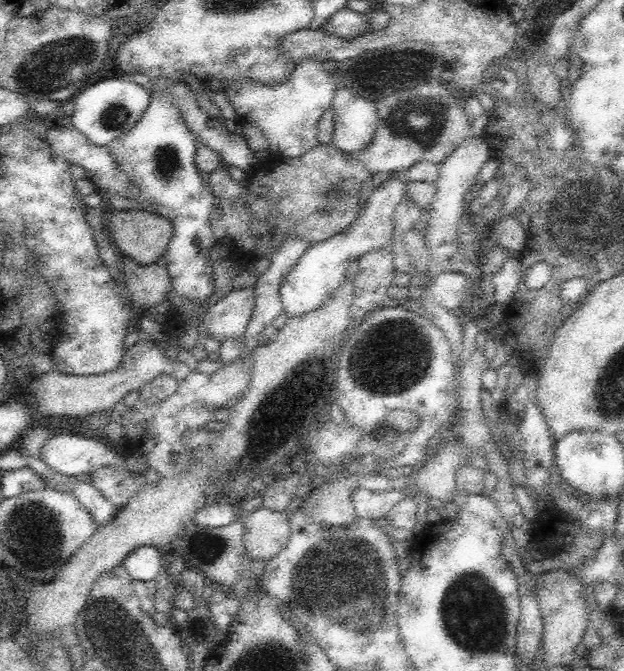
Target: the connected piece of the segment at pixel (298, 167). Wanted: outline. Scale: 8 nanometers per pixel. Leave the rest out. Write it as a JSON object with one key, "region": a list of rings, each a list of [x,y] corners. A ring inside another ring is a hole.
{"region":[[[332,142],[328,144],[316,144],[315,148],[308,150],[298,158],[281,158],[276,154],[270,154],[268,160],[261,159],[254,165],[252,172],[246,172],[247,187],[253,194],[265,198],[271,202],[274,210],[271,211],[271,228],[276,234],[284,234],[287,238],[298,238],[311,244],[324,242],[331,236],[344,232],[354,219],[359,215],[360,195],[362,184],[372,179],[373,174],[364,167],[362,161],[358,161],[354,155],[346,154],[338,149]]]}

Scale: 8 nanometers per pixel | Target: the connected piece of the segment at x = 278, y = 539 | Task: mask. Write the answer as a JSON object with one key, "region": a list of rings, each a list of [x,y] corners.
{"region":[[[264,506],[254,512],[241,512],[243,521],[243,542],[248,558],[252,560],[270,560],[290,539],[291,526],[288,511],[274,512]]]}

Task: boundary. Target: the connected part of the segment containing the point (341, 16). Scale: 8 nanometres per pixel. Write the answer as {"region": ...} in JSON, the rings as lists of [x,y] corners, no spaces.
{"region":[[[345,7],[330,18],[325,31],[348,41],[365,35],[369,29],[371,27],[367,14],[360,14],[360,12],[354,12]]]}

